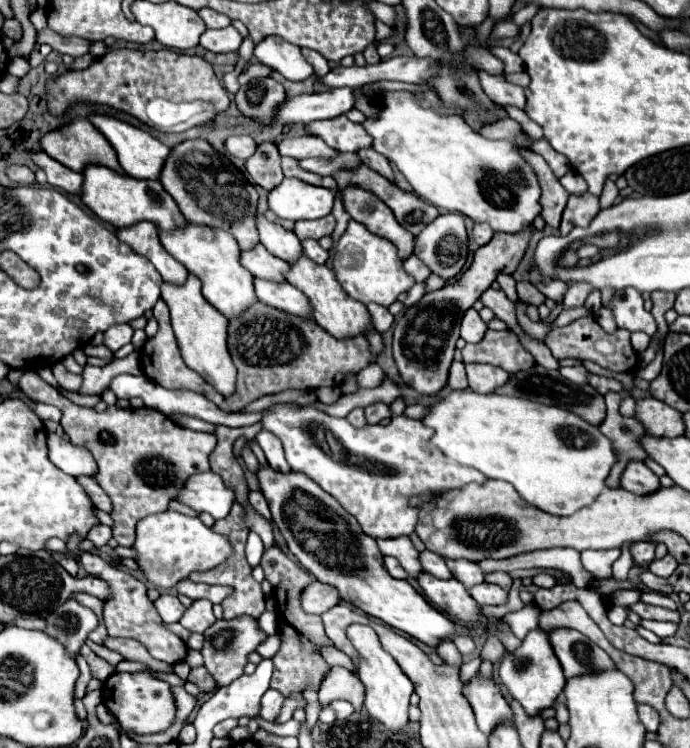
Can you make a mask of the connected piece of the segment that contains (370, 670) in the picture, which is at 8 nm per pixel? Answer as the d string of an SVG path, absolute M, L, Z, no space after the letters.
M350 624L346 628L346 636L352 642L354 650L358 652L358 678L364 684L366 700L364 708L368 710L370 718L384 724L388 730L402 730L408 724L408 706L410 706L410 694L414 692L414 686L410 678L400 670L400 666L394 662L394 658L382 648L376 632L370 626L364 624Z

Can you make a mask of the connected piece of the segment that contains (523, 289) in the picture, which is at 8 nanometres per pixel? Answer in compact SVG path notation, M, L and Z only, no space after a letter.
M518 282L518 296L522 302L528 302L528 304L534 304L534 306L540 306L546 298L536 290L536 286L532 286L530 282Z

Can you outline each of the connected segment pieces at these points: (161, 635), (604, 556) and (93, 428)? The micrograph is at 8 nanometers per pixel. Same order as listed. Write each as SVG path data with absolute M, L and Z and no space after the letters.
M82 552L80 554L80 564L84 566L84 570L90 574L90 576L96 576L96 578L102 578L104 582L108 582L110 586L110 600L104 602L104 622L106 622L106 630L108 630L108 636L116 636L116 638L134 638L138 642L142 642L150 656L156 658L156 660L162 660L166 664L178 664L186 658L188 654L188 646L174 634L170 632L160 614L156 612L152 600L148 600L148 594L146 594L146 584L140 582L138 578L134 578L130 572L124 572L124 570L118 570L114 566L110 566L108 562L104 562L100 556L94 556L90 552Z
M620 548L612 550L584 550L582 564L596 580L612 578L612 564L618 560Z
M24 372L18 380L20 390L34 402L52 404L62 410L60 426L74 444L86 446L98 464L98 484L112 498L114 510L114 540L120 546L132 548L136 522L148 514L166 512L168 504L178 498L182 486L196 472L210 470L208 456L216 446L216 436L208 432L196 432L174 424L166 414L158 410L118 408L108 406L104 412L96 412L84 406L72 404L58 390L46 384L36 372Z

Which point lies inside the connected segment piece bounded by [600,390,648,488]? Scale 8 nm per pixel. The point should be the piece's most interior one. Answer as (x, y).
(625, 434)

